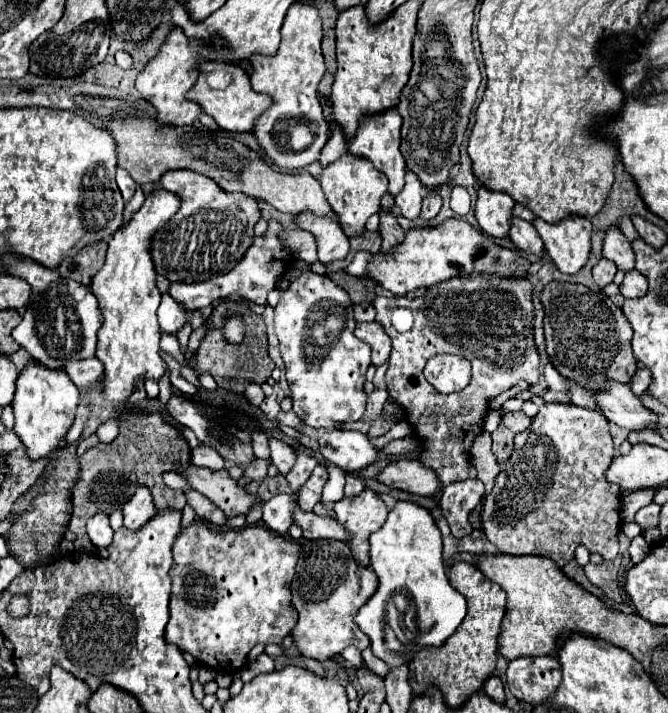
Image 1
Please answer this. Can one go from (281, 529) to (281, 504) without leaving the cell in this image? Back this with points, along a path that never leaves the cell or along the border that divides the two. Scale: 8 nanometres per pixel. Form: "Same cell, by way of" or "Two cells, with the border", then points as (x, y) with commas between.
Same cell, by way of (281, 517)

